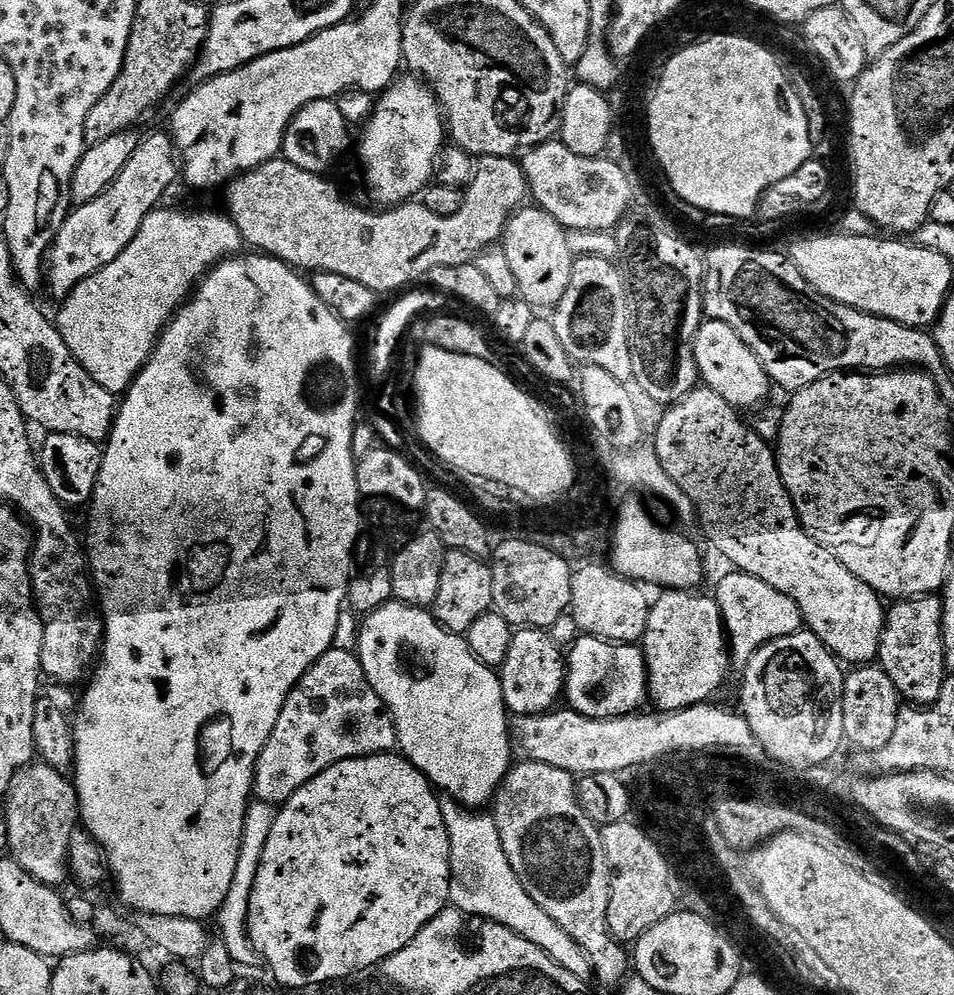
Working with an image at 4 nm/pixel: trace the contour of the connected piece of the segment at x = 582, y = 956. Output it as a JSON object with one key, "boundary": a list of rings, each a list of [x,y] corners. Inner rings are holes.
{"boundary":[[[449,811],[446,816],[448,826],[448,837],[452,843],[452,894],[451,903],[455,907],[461,908],[469,918],[479,918],[482,920],[493,920],[496,924],[506,926],[514,930],[526,942],[534,942],[538,950],[542,950],[558,966],[570,970],[570,974],[581,978],[588,978],[593,975],[592,964],[584,949],[530,898],[514,870],[506,862],[495,864],[494,861],[488,860],[485,864],[479,864],[478,861],[472,860],[472,856],[497,856],[502,852],[500,843],[500,832],[496,829],[495,819],[488,820],[484,814],[468,814],[472,816],[463,816],[460,812]]]}

